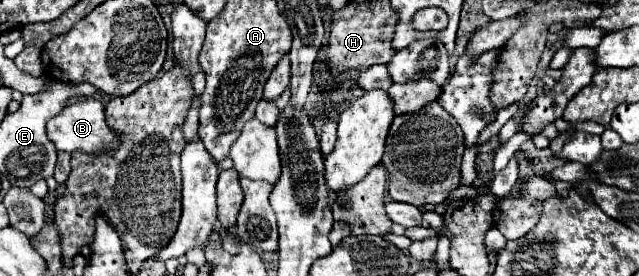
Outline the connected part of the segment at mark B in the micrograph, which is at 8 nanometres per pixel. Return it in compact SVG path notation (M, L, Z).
M84 99L78 103L68 105L58 117L48 121L48 137L56 143L60 151L82 151L90 155L102 155L102 153L112 153L120 145L118 133L110 131L110 125L106 125L104 117L104 105L98 99Z

